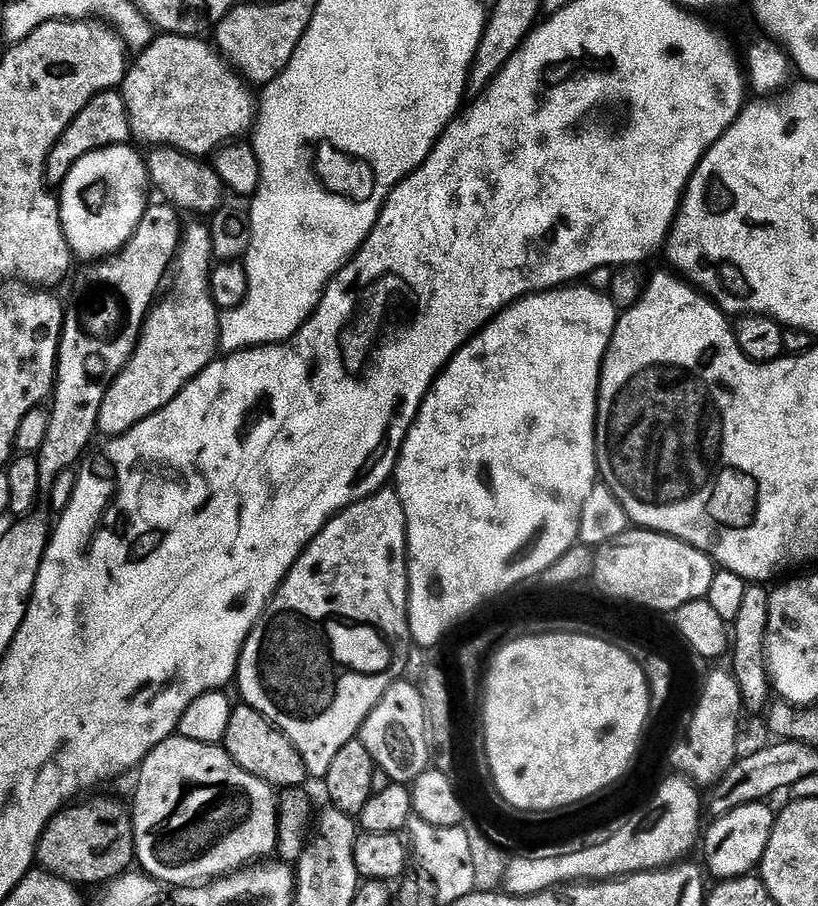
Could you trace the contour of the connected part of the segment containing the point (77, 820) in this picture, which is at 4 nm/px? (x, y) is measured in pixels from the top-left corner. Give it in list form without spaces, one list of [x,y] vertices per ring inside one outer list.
[[[92,800],[89,804],[79,804],[65,807],[59,816],[48,823],[44,837],[40,840],[38,864],[51,876],[77,886],[104,886],[129,871],[136,860],[132,817],[129,809],[124,809],[116,800]]]

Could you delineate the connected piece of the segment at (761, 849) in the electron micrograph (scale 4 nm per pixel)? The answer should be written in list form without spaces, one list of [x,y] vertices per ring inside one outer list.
[[[761,802],[736,808],[727,815],[719,817],[709,832],[707,829],[703,844],[705,843],[704,852],[708,855],[706,868],[711,875],[713,872],[714,875],[721,876],[719,878],[721,881],[729,882],[755,873],[759,869],[774,831],[774,816],[772,820],[772,812],[768,806],[767,803]]]

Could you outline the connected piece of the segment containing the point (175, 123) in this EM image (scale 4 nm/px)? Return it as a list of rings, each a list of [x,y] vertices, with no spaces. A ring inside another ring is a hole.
[[[160,34],[153,39],[152,43],[147,48],[139,53],[140,58],[131,65],[128,75],[124,78],[122,85],[122,95],[124,100],[128,103],[128,113],[132,119],[132,135],[138,141],[148,144],[147,146],[167,146],[176,148],[180,152],[187,153],[188,156],[197,158],[208,158],[217,150],[241,139],[240,136],[251,133],[253,131],[256,118],[258,115],[258,104],[254,99],[252,101],[253,89],[249,87],[243,76],[228,63],[227,59],[211,43],[208,44],[204,38],[193,38],[190,36],[174,36],[171,34]]]

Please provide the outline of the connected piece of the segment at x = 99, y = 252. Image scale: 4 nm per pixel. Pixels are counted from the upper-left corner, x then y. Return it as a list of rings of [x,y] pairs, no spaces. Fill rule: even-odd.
[[[112,144],[86,154],[70,170],[62,188],[65,190],[60,196],[64,233],[77,261],[100,262],[117,255],[137,235],[136,227],[145,223],[150,203],[148,165],[145,157],[128,144]]]

